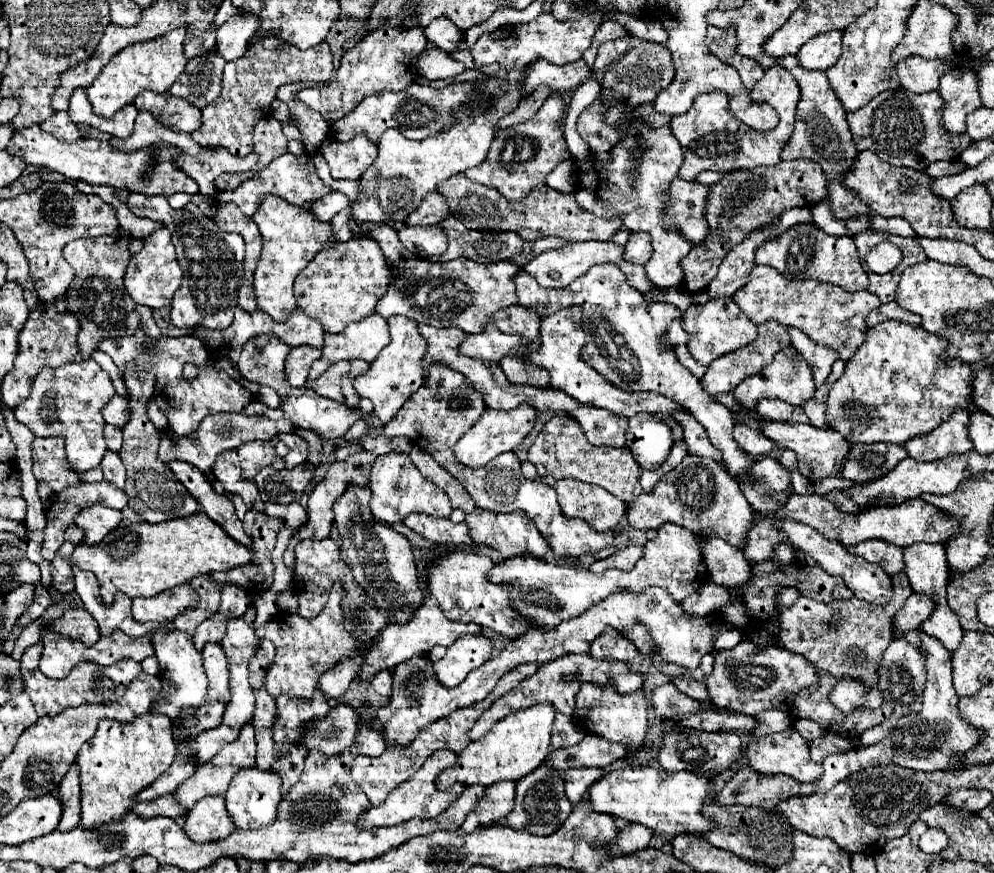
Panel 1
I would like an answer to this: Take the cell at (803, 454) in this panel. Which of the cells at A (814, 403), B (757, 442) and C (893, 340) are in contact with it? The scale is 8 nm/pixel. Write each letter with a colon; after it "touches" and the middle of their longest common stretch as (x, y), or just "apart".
A: touches (816, 425)
B: touches (769, 438)
C: touches (840, 434)

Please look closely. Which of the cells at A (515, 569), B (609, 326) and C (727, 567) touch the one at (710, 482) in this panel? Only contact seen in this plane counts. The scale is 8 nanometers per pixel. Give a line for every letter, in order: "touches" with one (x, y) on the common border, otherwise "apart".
A: touches (680, 526)
B: touches (729, 474)
C: touches (724, 540)

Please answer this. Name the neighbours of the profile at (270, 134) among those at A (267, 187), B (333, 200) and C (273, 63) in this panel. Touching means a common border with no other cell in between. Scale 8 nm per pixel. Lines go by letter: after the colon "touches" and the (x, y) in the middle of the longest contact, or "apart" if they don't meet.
A: touches (274, 159)
B: apart
C: touches (253, 130)

